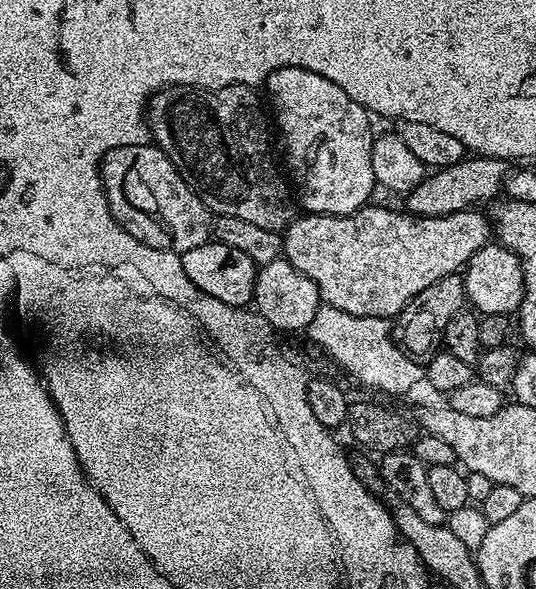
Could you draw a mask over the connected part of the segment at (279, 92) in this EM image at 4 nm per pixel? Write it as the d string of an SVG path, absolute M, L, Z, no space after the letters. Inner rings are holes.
M278 68L270 72L266 83L268 98L272 101L272 110L276 113L274 126L280 129L280 138L284 141L284 158L292 169L291 177L296 177L295 185L304 186L298 190L298 202L310 214L352 214L363 206L369 205L372 190L377 189L374 176L374 163L370 160L372 151L373 119L365 110L334 80L326 80L318 72L310 72L306 68Z

